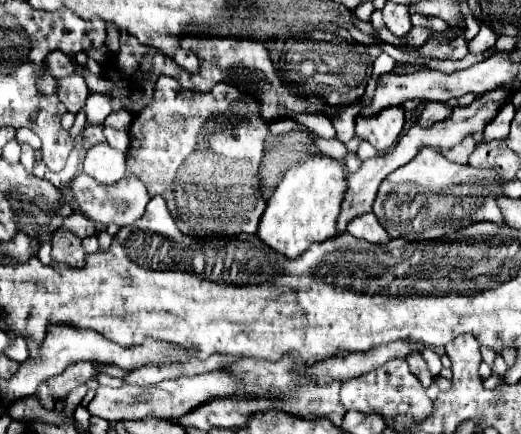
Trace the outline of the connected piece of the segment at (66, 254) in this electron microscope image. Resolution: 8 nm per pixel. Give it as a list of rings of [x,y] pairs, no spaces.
[[[62,228],[52,238],[52,260],[62,262],[70,268],[82,268],[84,266],[84,248],[82,240],[74,236],[70,230]]]

